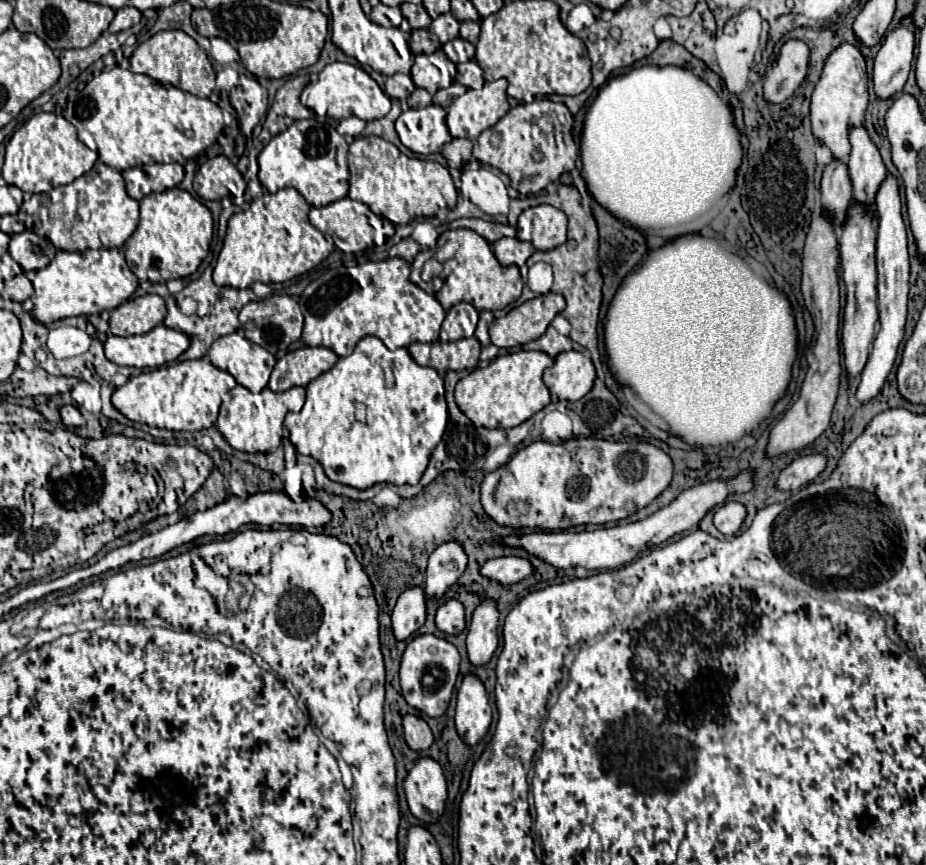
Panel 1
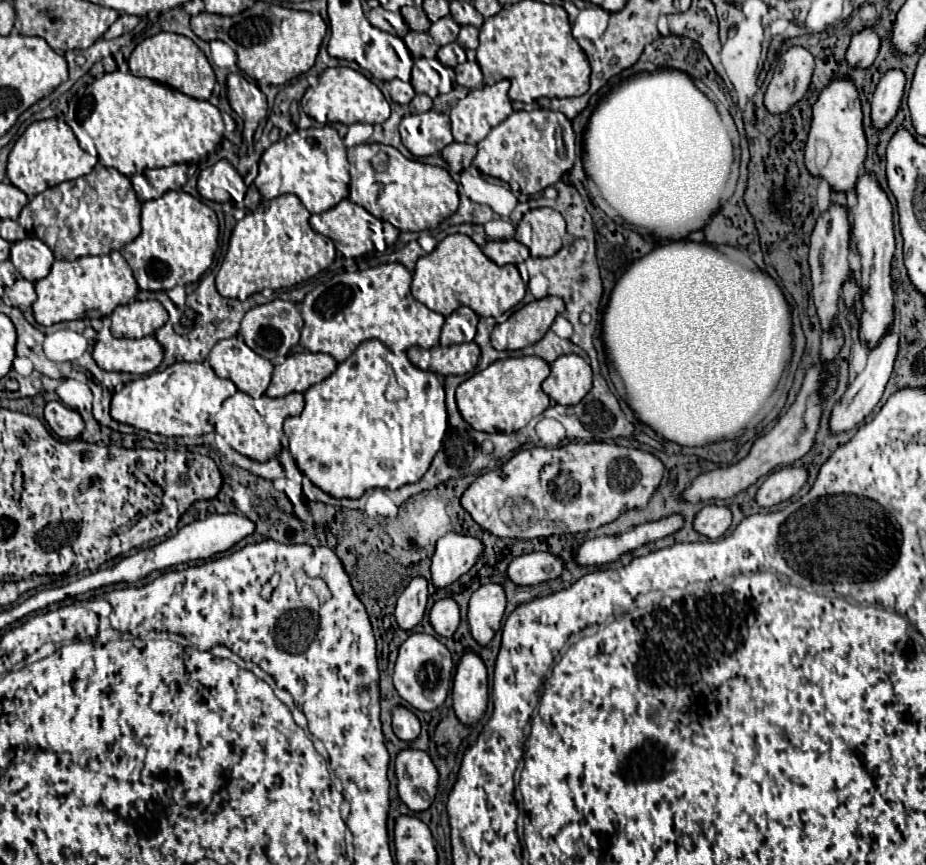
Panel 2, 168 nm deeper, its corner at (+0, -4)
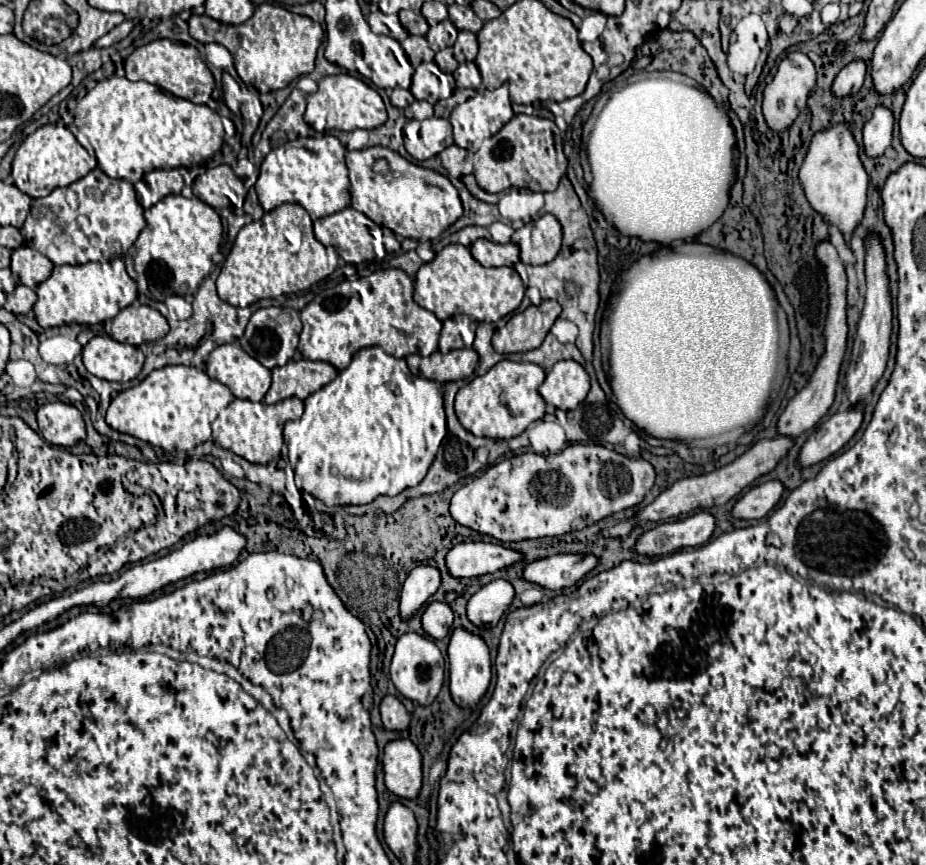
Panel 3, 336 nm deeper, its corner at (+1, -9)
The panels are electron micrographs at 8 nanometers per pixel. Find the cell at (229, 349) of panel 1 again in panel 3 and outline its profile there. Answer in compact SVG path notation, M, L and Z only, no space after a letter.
M240 344L218 346L206 362L206 374L228 386L236 398L250 402L262 402L270 388L270 370L250 358Z

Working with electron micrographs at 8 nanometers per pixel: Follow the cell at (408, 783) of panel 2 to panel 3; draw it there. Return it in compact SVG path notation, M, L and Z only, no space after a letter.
M392 740L384 746L384 782L400 798L416 798L422 786L422 756L408 740Z

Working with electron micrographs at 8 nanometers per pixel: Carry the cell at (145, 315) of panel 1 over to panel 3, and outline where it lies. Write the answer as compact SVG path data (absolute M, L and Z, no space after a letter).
M146 304L126 306L112 322L112 338L134 346L158 340L166 332L168 332L166 318Z

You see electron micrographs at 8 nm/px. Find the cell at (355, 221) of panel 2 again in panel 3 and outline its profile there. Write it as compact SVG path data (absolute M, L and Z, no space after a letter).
M344 208L342 212L316 220L314 234L324 246L332 246L340 254L340 258L344 258L348 264L360 264L364 260L372 260L374 253L377 259L383 260L388 254L397 253L401 249L400 242L391 230L375 224L363 213L352 208Z

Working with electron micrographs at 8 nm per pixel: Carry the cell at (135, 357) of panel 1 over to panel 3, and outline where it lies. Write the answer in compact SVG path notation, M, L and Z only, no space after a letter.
M94 336L82 348L82 362L96 378L128 382L140 374L144 352L138 346L116 342L110 336Z

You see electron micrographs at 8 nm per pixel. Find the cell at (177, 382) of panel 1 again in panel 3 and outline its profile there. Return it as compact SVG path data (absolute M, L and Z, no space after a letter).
M164 366L150 372L138 386L122 390L106 412L108 424L134 438L170 450L192 450L198 444L212 440L212 422L224 402L232 402L232 392L212 380L204 370L192 366Z

